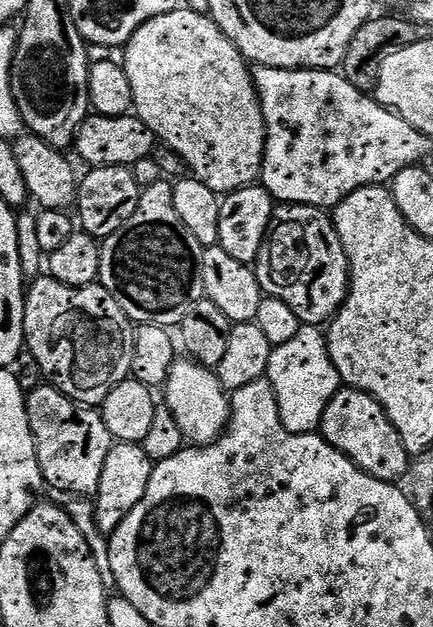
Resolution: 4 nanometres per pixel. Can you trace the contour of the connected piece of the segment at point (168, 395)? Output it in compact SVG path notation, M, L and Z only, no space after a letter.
M191 358L177 359L176 365L170 370L167 384L163 385L162 393L166 399L166 407L174 414L174 422L182 426L185 441L193 445L210 444L219 438L228 427L230 419L230 396L220 385L215 371L197 364Z

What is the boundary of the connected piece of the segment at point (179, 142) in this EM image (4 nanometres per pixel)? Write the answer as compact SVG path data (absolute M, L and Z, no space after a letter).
M185 6L174 10L170 14L162 14L150 22L146 22L136 33L129 38L126 47L123 49L124 57L122 63L126 70L126 78L130 78L130 90L132 91L132 106L135 115L139 116L146 126L156 136L161 145L164 144L172 152L177 152L184 159L184 164L189 168L191 175L197 180L201 180L210 190L218 194L236 192L240 188L247 188L255 185L260 180L260 169L264 166L264 143L268 135L266 134L266 122L262 106L260 105L260 95L256 92L256 83L252 80L252 68L244 55L236 49L234 42L222 34L222 30L212 21L211 15L196 13Z

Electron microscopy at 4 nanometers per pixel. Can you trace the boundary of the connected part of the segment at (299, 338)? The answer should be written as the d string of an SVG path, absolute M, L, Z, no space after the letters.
M302 326L298 330L298 334L294 334L294 338L290 338L290 342L282 342L273 347L266 379L272 383L272 393L277 396L282 426L286 426L286 430L294 434L315 433L322 422L322 414L326 410L326 406L330 406L334 394L339 392L342 387L338 370L328 353L325 333L316 326Z

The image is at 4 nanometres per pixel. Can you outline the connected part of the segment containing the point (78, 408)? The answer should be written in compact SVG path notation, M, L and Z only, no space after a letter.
M59 387L36 388L27 393L28 417L30 430L36 439L36 453L40 469L44 475L44 483L49 489L57 488L60 492L77 492L80 496L91 497L98 490L98 482L102 478L102 466L110 463L108 455L112 452L114 441L110 430L106 430L106 422L95 407L79 404L66 394L60 392Z

